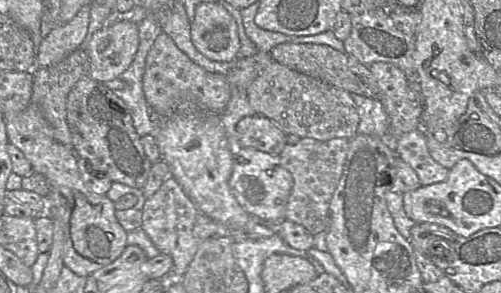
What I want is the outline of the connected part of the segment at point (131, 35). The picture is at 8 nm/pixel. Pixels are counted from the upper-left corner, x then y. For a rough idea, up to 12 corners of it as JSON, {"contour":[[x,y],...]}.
{"contour":[[135,22],[102,27],[88,45],[89,75],[120,78],[139,43]]}

